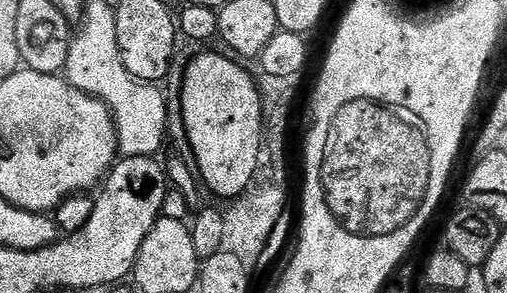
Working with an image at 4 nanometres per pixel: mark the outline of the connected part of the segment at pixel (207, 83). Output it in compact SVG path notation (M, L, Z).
M204 52L193 58L184 68L184 85L180 87L178 116L184 119L184 132L192 147L191 159L203 187L216 196L235 198L241 196L252 184L258 166L260 131L262 130L262 106L260 89L253 73L248 73L231 55L219 56L216 52Z

